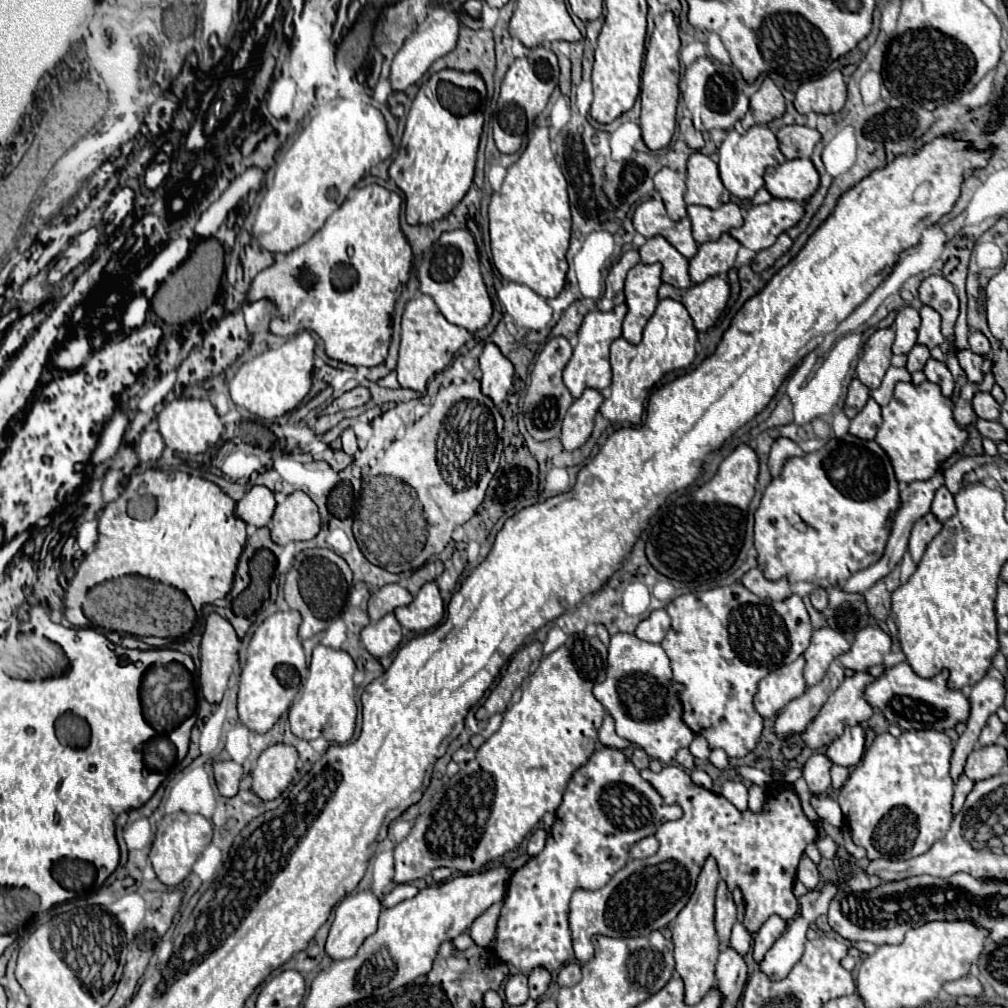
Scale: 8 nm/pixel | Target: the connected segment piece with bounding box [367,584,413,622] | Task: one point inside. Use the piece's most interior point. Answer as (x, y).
(387, 598)

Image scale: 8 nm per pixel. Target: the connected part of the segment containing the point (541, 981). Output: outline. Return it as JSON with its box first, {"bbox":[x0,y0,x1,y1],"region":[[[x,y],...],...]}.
{"bbox":[529,968,551,1000],"region":[[[535,968],[529,974],[529,996],[533,1000],[537,1000],[547,990],[549,982],[551,982],[551,972],[545,970],[545,968]]]}

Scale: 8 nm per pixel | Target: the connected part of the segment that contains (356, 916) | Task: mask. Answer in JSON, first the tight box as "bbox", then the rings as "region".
{"bbox":[325,890,381,960],"region":[[[369,890],[347,896],[335,910],[335,920],[329,930],[325,952],[331,960],[355,956],[367,936],[377,930],[381,906]]]}

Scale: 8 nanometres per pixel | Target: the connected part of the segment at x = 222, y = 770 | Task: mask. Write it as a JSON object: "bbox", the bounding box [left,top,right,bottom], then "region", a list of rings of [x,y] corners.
{"bbox":[213,760,243,796],"region":[[[227,760],[227,762],[215,762],[213,764],[213,774],[215,774],[215,784],[219,788],[219,794],[223,796],[235,796],[239,788],[239,780],[243,776],[243,766]]]}

